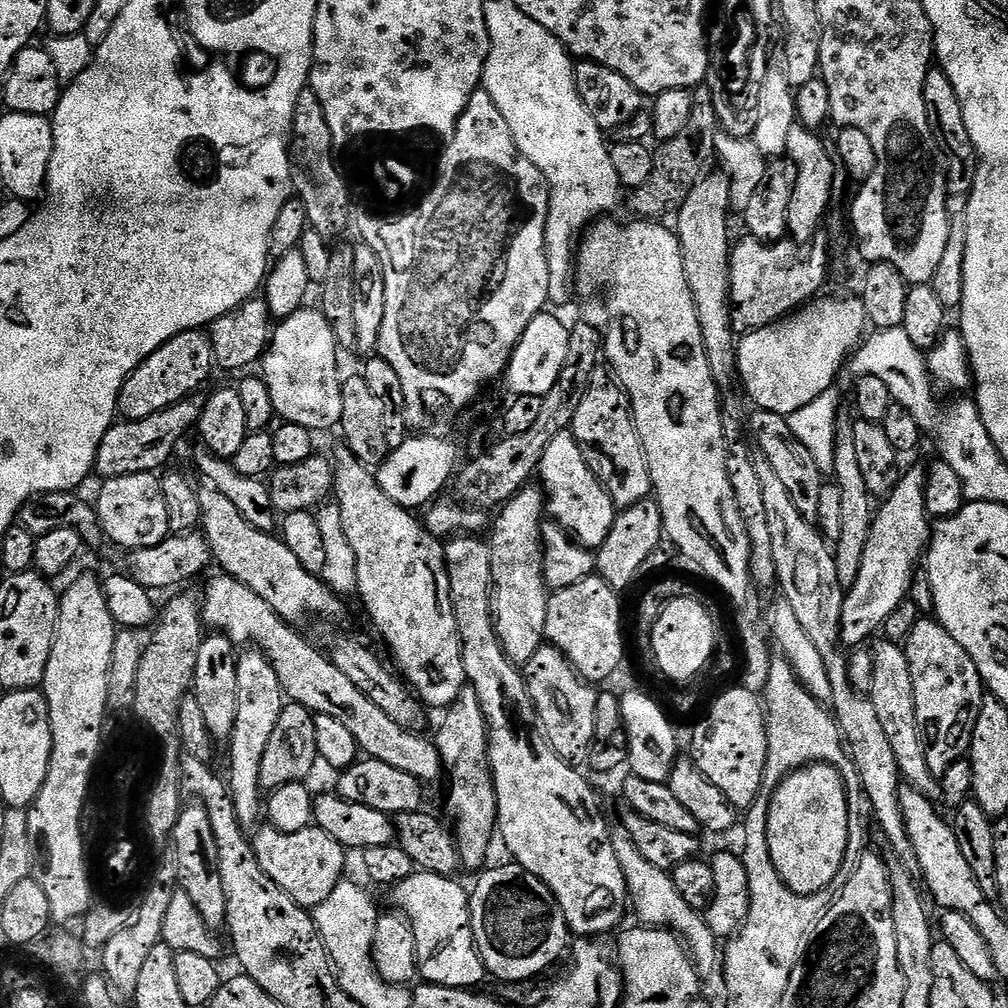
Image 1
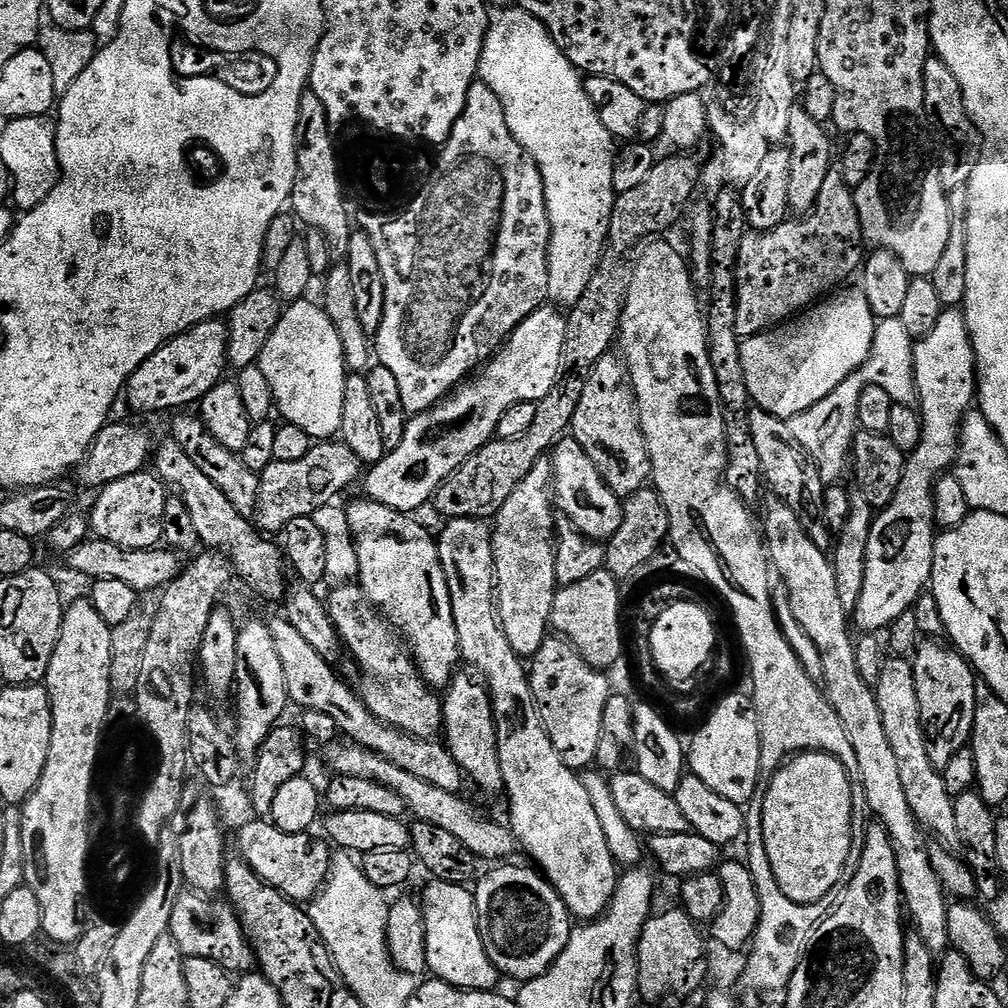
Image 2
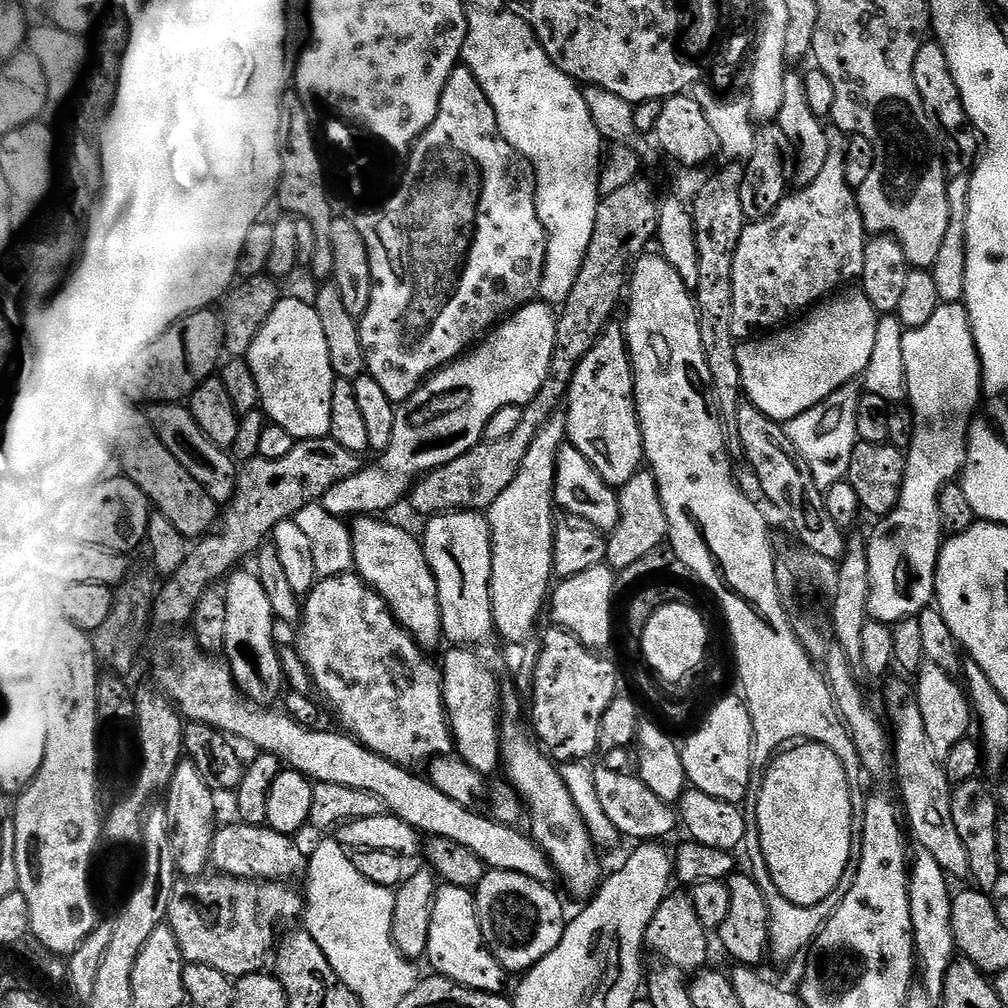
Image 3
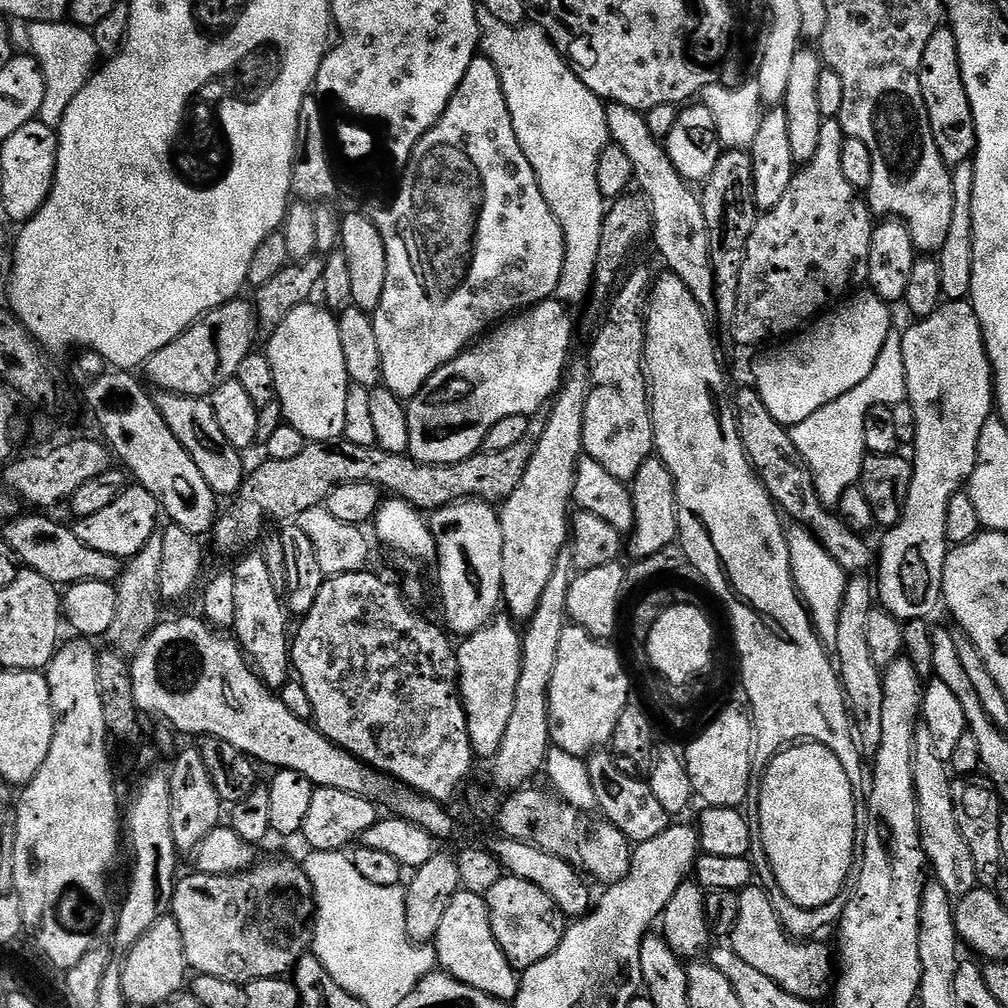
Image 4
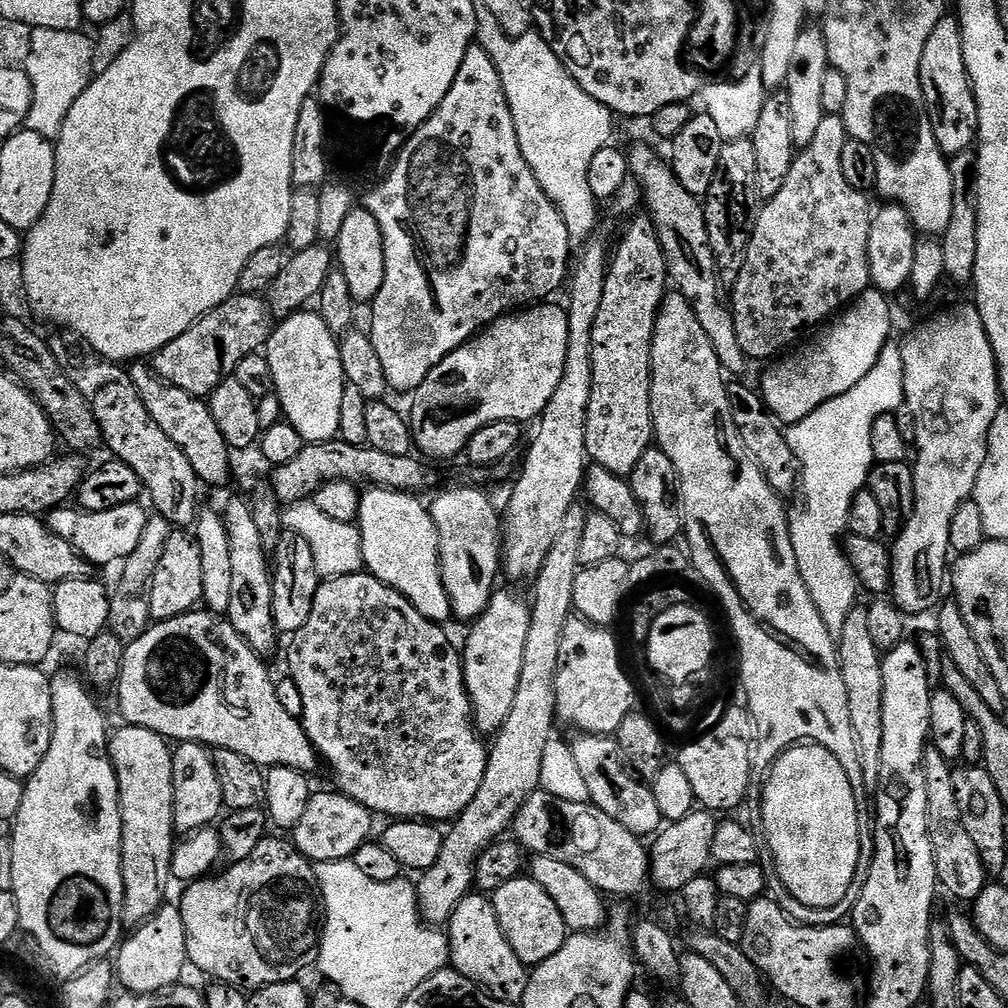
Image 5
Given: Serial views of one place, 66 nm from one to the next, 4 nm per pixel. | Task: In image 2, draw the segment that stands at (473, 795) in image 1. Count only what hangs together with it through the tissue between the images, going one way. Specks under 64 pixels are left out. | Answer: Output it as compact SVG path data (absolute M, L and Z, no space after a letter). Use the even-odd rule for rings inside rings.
M457 671L452 677L452 683L443 693L442 703L444 706L442 736L456 765L465 777L469 781L473 780L482 791L503 793L504 779L502 766L498 762L496 723L492 713L492 696L488 693L487 683L481 682L471 671Z

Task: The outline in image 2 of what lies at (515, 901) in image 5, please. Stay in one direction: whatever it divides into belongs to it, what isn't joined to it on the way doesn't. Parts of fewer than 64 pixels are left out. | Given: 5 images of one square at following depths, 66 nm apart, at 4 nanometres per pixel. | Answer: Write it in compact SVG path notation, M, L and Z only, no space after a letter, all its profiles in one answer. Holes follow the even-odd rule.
M516 862L501 863L493 867L496 868L493 872L479 877L480 885L474 888L476 921L482 934L482 946L486 946L486 954L496 971L505 977L513 976L514 979L520 980L519 982L527 982L542 975L556 961L558 954L566 950L566 942L570 942L574 927L574 917L566 902L562 902L562 898L535 867L519 868L512 863Z

